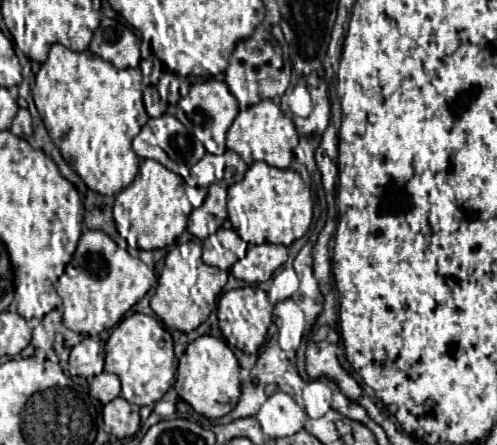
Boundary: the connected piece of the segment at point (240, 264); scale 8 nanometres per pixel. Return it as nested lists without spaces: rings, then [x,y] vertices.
[[[283,244],[249,246],[245,258],[233,264],[231,274],[249,284],[259,284],[269,280],[273,272],[287,262],[288,256],[288,247]]]

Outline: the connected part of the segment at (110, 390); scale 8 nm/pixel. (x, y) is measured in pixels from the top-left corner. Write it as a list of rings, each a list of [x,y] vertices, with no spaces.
[[[101,372],[99,376],[93,378],[93,382],[91,382],[91,396],[93,398],[107,404],[113,398],[117,398],[119,394],[121,394],[121,384],[119,384],[119,378],[115,374]]]

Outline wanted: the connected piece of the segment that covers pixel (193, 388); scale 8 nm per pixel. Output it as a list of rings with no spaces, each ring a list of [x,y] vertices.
[[[199,336],[179,358],[175,390],[185,402],[193,406],[197,414],[207,418],[221,418],[237,406],[241,394],[240,369],[235,354],[225,344],[225,340],[215,336]]]

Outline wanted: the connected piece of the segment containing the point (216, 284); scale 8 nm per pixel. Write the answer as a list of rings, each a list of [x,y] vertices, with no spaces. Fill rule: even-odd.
[[[189,240],[185,244],[175,244],[165,256],[165,266],[159,274],[159,284],[151,298],[151,308],[167,328],[191,332],[209,318],[211,310],[217,306],[217,298],[225,284],[227,284],[227,272],[215,266],[207,266],[201,260],[199,242]]]

